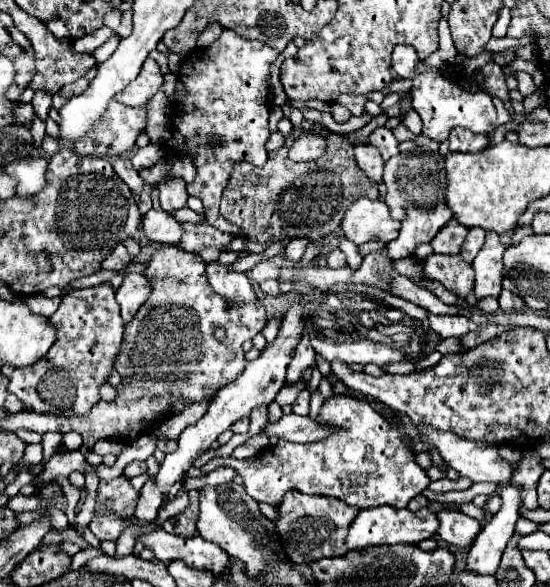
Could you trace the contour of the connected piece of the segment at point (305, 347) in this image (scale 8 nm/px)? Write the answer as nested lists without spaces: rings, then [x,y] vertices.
[[[304,330],[302,340],[294,348],[292,360],[288,364],[288,376],[286,376],[288,382],[298,382],[302,372],[312,364],[314,364],[314,350],[312,350],[312,344],[310,344],[310,338],[308,338],[308,330]]]

